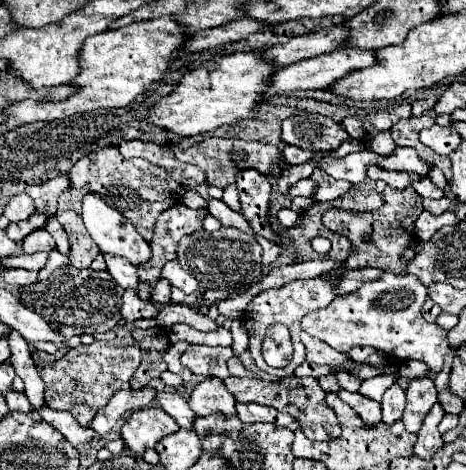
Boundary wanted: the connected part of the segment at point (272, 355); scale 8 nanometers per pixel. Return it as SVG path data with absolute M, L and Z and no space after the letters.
M280 323L267 329L266 339L262 341L262 357L270 367L286 367L292 359L293 347L288 328Z

